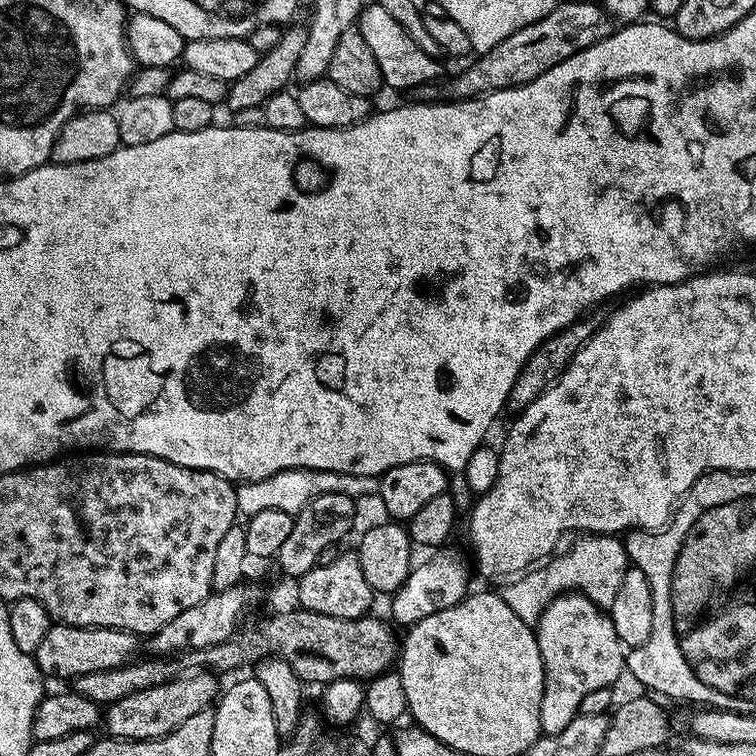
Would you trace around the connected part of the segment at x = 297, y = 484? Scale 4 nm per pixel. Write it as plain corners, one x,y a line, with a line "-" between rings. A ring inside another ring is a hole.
295,468
294,470
282,470
270,478
262,478
258,482
241,483
236,489
236,510
244,518
258,514
258,510
286,510
295,514
301,512
311,500
322,494
346,494
353,498
361,498
360,496
375,497
377,492
378,480
375,476

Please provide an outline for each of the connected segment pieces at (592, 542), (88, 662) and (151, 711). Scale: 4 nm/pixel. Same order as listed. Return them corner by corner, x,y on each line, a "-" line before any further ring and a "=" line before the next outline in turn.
588,534
580,539
584,540
578,541
569,552
561,556
553,555
540,566
545,568
525,571
519,578
509,579
505,583
508,585
502,589
502,595
506,606
510,606
510,610
522,618
522,622
535,625
551,600
565,592
579,592
590,598
590,602
594,602
601,610
611,609
618,594
618,585
622,582
622,574
626,574
630,567
624,541
612,534
=
53,623
50,630
46,630
46,638
38,646
34,653
34,659
45,677
61,676
62,679
71,681
73,678
82,674
90,674
98,670
110,670
111,668
120,668
123,664
131,664
137,659
141,637
135,632
125,632
122,628
79,628
73,624
=
197,670
182,676
175,676
162,686
150,686
150,690
138,690
118,702
107,705
102,716
103,727
108,727
107,735
118,740
157,740
159,736
169,736
186,718
198,714
217,699
217,677
208,670

